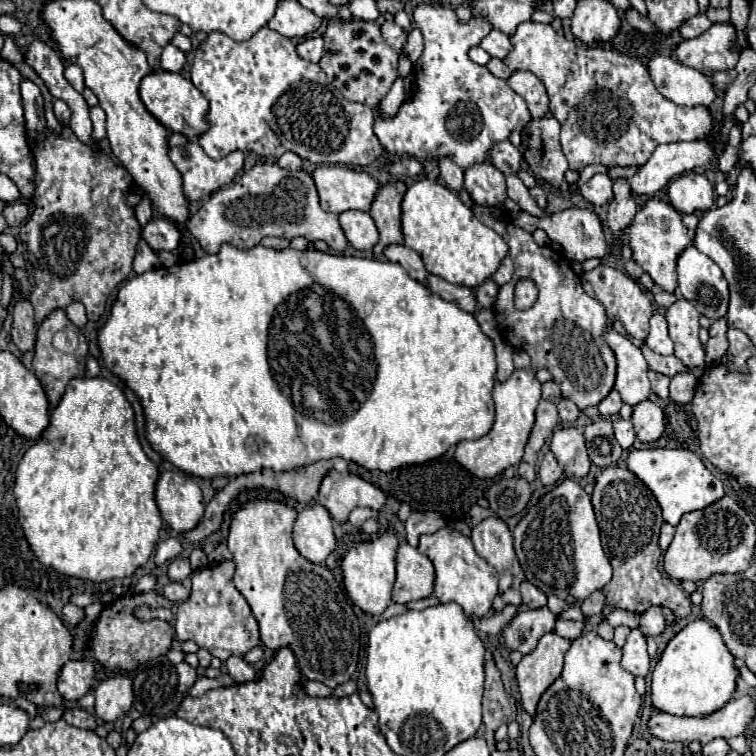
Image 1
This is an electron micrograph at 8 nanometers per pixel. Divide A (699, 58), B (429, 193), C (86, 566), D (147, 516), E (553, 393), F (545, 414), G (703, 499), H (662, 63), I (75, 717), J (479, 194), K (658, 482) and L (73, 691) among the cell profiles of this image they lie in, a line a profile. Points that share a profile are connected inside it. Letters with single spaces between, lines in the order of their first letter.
A
B
C D
E
F
G K
H
I
J
L

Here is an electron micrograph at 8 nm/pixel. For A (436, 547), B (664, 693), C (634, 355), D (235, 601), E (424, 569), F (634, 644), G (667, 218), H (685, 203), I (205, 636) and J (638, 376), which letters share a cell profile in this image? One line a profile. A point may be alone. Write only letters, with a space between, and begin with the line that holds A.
A
B
C J
D I
E
F
G
H

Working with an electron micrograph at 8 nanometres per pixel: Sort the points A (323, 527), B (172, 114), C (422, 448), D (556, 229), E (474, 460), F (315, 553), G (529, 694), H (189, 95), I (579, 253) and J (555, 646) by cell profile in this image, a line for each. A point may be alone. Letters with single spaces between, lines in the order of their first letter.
A F
B H
C
D I
E
G J

